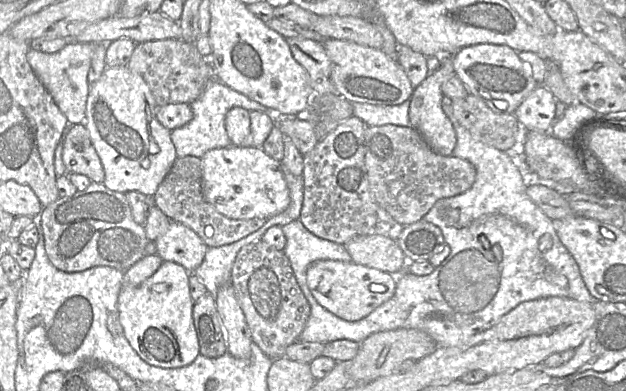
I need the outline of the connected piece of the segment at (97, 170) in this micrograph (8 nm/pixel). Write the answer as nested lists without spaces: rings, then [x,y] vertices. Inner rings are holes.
[[[84,119],[81,124],[74,124],[66,135],[62,152],[66,173],[84,174],[92,182],[103,183],[104,167],[85,126]]]

